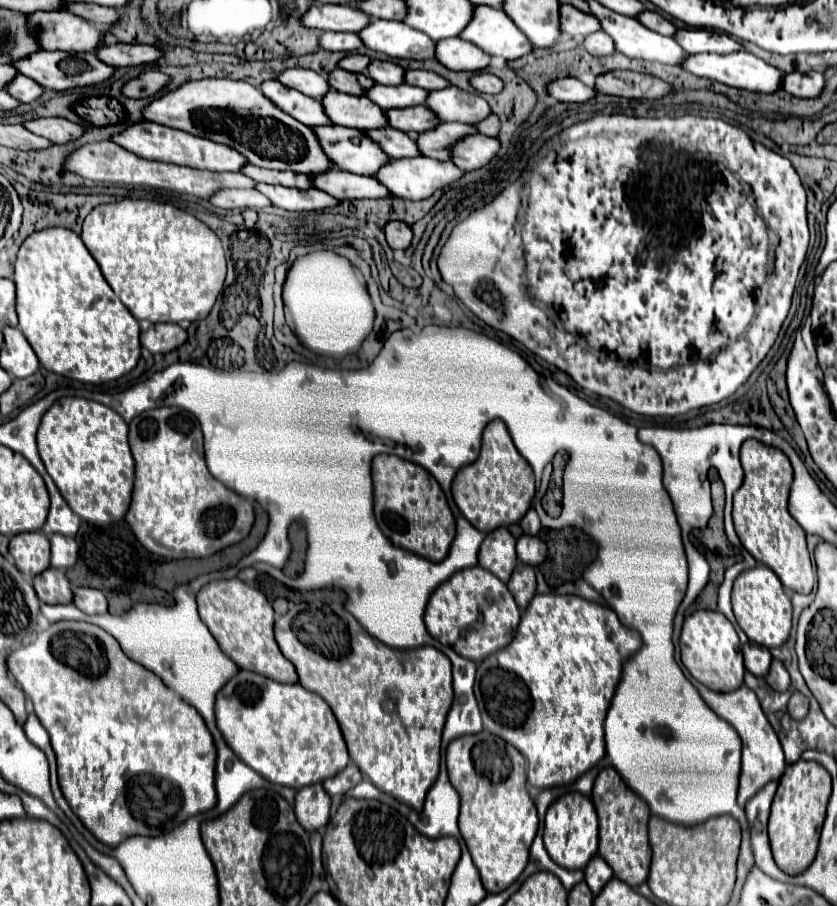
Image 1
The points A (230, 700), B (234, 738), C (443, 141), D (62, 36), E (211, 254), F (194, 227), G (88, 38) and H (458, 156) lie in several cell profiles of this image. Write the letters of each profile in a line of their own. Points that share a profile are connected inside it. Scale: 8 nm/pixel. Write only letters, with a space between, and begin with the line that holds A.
A B
C
D G
E F
H

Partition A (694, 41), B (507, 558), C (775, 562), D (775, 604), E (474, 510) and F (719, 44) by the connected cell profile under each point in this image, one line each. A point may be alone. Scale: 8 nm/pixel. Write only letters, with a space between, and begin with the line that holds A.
A F
B
C
D
E

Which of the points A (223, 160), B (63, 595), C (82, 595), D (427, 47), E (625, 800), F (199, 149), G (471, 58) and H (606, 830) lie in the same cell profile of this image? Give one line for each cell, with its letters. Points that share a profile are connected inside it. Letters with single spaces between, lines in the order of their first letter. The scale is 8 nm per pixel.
A F
B
C
D
E H
G

